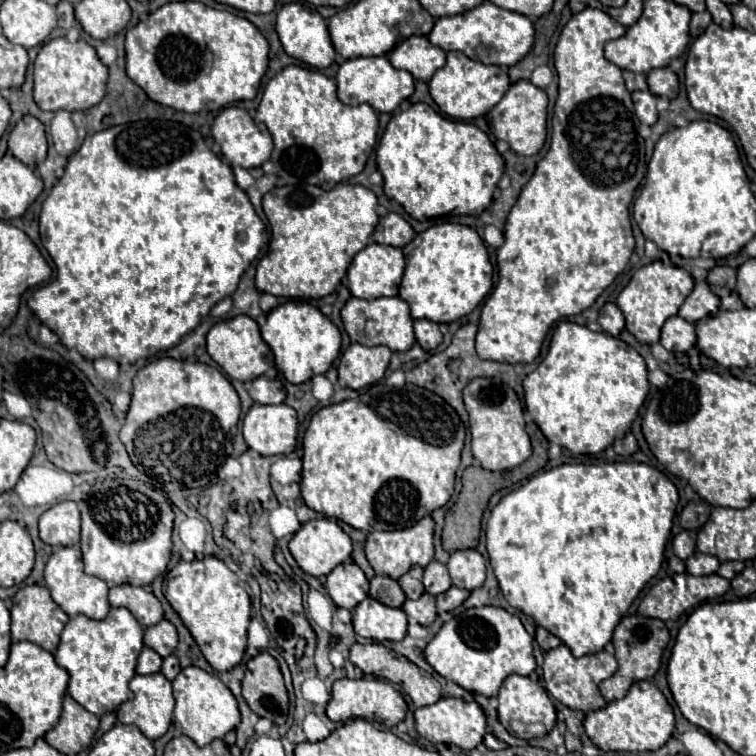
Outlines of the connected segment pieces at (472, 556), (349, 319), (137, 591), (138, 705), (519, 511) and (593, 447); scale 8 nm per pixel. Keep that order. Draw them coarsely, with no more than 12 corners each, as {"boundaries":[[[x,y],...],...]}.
{"boundaries":[[[478,550],[450,554],[452,584],[476,590],[486,580]],[[350,298],[342,322],[352,342],[410,350],[414,320],[394,298]],[[112,586],[112,606],[128,608],[142,628],[164,618],[158,598],[140,586]],[[160,672],[130,682],[134,698],[118,708],[156,740],[172,724],[172,682]],[[562,464],[492,508],[504,598],[600,652],[660,570],[676,486]],[[560,322],[524,380],[550,442],[598,454],[648,396],[646,362]]]}

